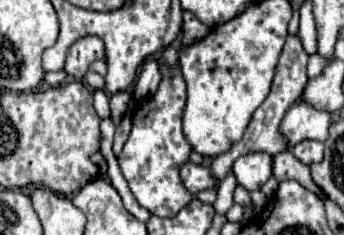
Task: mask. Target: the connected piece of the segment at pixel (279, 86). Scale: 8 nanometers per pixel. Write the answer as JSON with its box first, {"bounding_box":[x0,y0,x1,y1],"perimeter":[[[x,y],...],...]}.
{"bounding_box":[209,34,309,182],"perimeter":[[[289,34],[287,36],[287,42],[285,42],[285,48],[281,50],[281,58],[279,58],[279,64],[277,64],[277,72],[275,72],[275,78],[273,78],[273,84],[271,84],[271,92],[267,96],[267,100],[255,110],[243,138],[231,146],[231,150],[227,154],[221,154],[221,156],[215,156],[209,170],[213,172],[213,176],[217,176],[217,182],[223,182],[225,176],[231,172],[231,166],[233,162],[239,158],[239,156],[245,156],[249,152],[267,152],[267,154],[277,154],[277,152],[283,152],[287,150],[287,142],[283,140],[283,136],[277,132],[277,126],[283,118],[283,114],[287,112],[287,108],[301,96],[301,90],[305,88],[307,84],[307,62],[309,62],[309,54],[305,52],[301,40],[297,34]]]}

